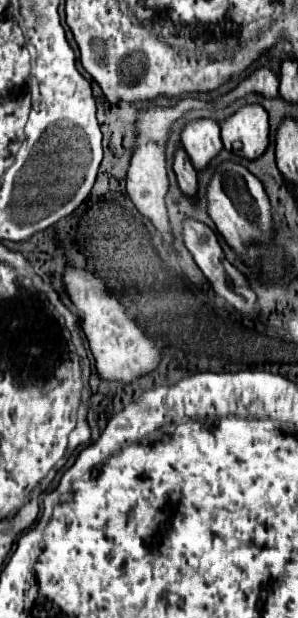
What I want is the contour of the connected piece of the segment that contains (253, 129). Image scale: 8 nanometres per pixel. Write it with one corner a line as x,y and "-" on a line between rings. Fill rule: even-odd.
259,103
241,107
221,123
221,141
227,151
257,159
269,145
267,111

